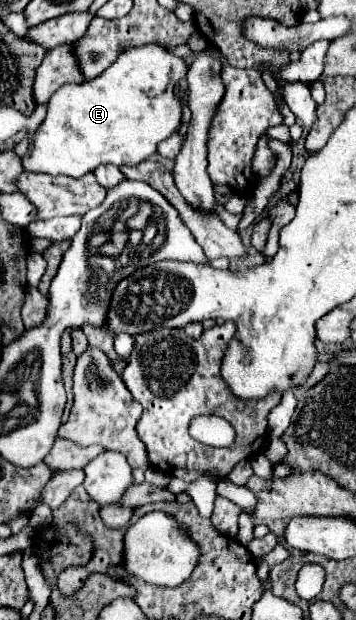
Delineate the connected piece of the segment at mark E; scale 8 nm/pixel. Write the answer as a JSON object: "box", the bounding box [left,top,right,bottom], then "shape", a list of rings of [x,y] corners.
{"box":[22,43,186,177],"shape":[[[158,43],[128,47],[118,59],[98,77],[80,85],[64,85],[48,103],[46,121],[40,125],[32,143],[22,157],[24,171],[82,177],[98,165],[138,165],[156,153],[158,143],[168,139],[180,125],[182,97],[176,95],[176,85],[186,77],[186,61]]]}

